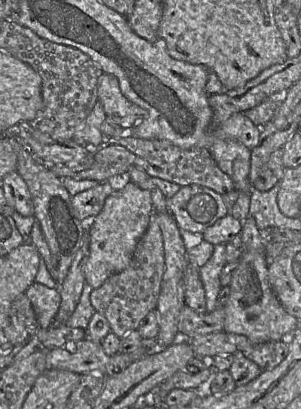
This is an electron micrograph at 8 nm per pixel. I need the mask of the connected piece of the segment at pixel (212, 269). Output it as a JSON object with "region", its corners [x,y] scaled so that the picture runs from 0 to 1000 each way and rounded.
{"region":[[[711,599],[711,616],[694,638],[661,658],[668,689],[681,709],[684,758],[704,763],[721,753],[724,719],[738,704],[731,670],[751,643],[751,599]]]}

